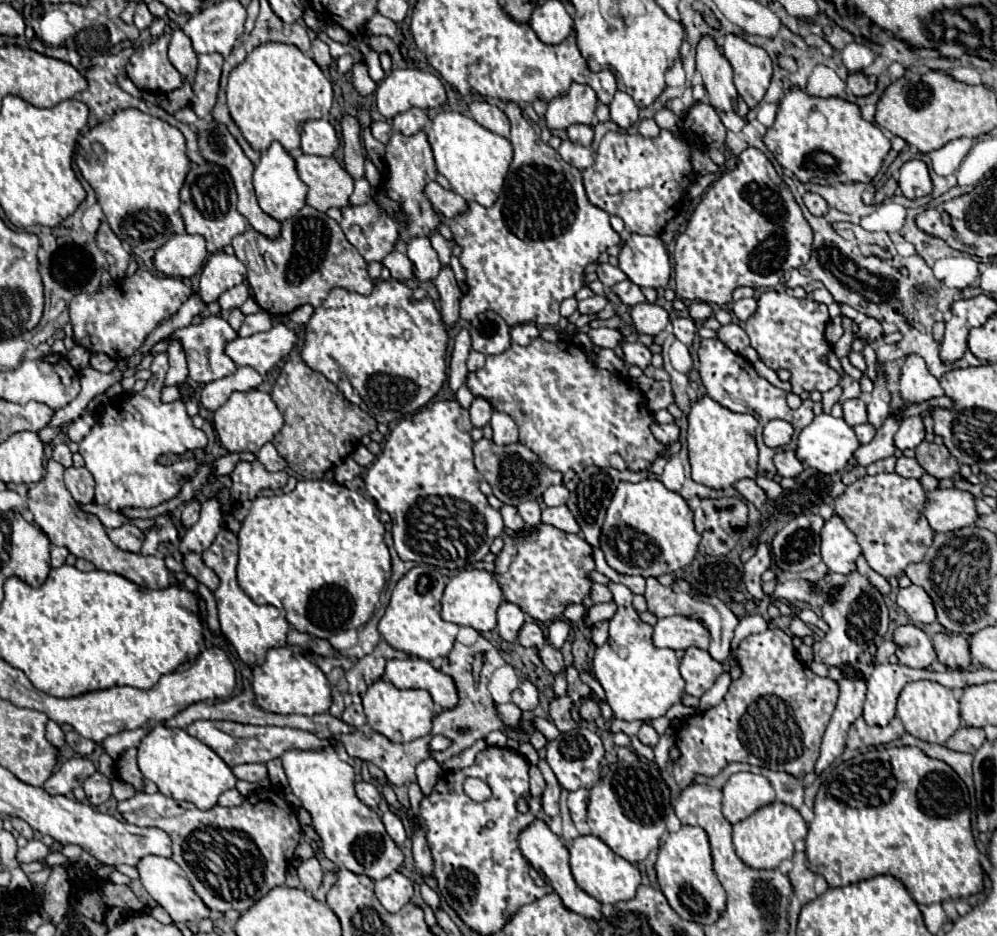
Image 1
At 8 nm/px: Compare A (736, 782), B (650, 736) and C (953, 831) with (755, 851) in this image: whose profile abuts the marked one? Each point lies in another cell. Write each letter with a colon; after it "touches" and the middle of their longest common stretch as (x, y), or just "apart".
A: touches (754, 811)
B: apart
C: touches (807, 833)

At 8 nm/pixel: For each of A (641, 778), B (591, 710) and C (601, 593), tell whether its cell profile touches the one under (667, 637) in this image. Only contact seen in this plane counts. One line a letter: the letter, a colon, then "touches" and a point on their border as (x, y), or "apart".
A: apart
B: apart
C: apart

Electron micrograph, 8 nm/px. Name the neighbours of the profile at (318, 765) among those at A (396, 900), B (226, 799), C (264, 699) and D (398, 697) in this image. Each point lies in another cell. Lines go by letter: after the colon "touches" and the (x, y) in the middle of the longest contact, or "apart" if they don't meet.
A: touches (387, 876)
B: apart
C: apart
D: apart

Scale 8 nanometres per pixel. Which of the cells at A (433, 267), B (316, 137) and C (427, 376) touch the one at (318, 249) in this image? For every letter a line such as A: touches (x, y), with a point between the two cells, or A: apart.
A: apart
B: apart
C: touches (347, 291)

